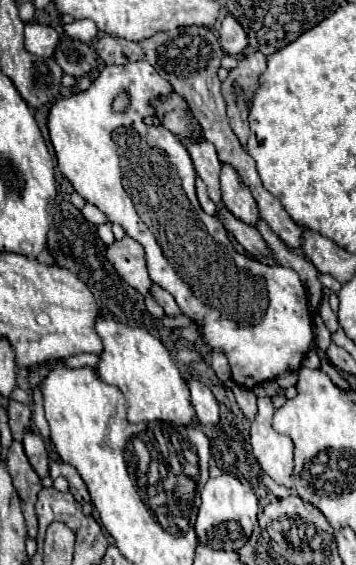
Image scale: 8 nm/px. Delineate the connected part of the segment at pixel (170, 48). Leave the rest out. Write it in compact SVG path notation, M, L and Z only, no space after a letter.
M189 26L189 28L181 28L181 30L173 30L173 32L159 32L143 42L127 42L123 38L115 38L109 34L103 34L101 38L97 38L93 42L93 48L97 52L97 58L103 64L127 64L133 60L147 60L157 72L161 72L161 76L165 76L169 80L169 84L175 88L175 92L187 102L193 118L199 122L203 136L207 142L211 142L217 148L219 160L231 164L241 180L247 184L247 188L251 190L255 202L259 204L259 214L261 218L271 226L271 230L291 248L299 248L301 246L301 228L289 218L289 214L285 212L285 208L281 206L281 202L263 188L259 174L255 170L253 158L241 148L237 136L233 134L229 122L227 122L227 114L225 114L225 102L221 96L221 80L217 78L217 70L223 58L223 50L221 44L217 40L217 36L203 26Z

